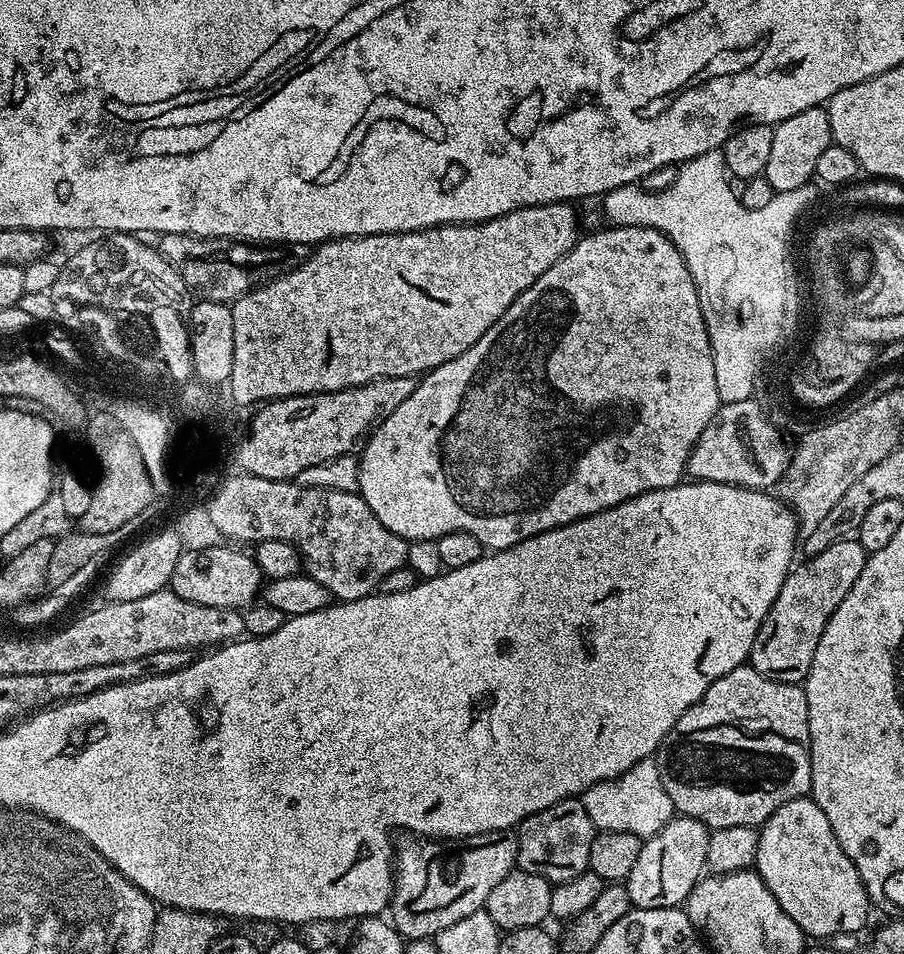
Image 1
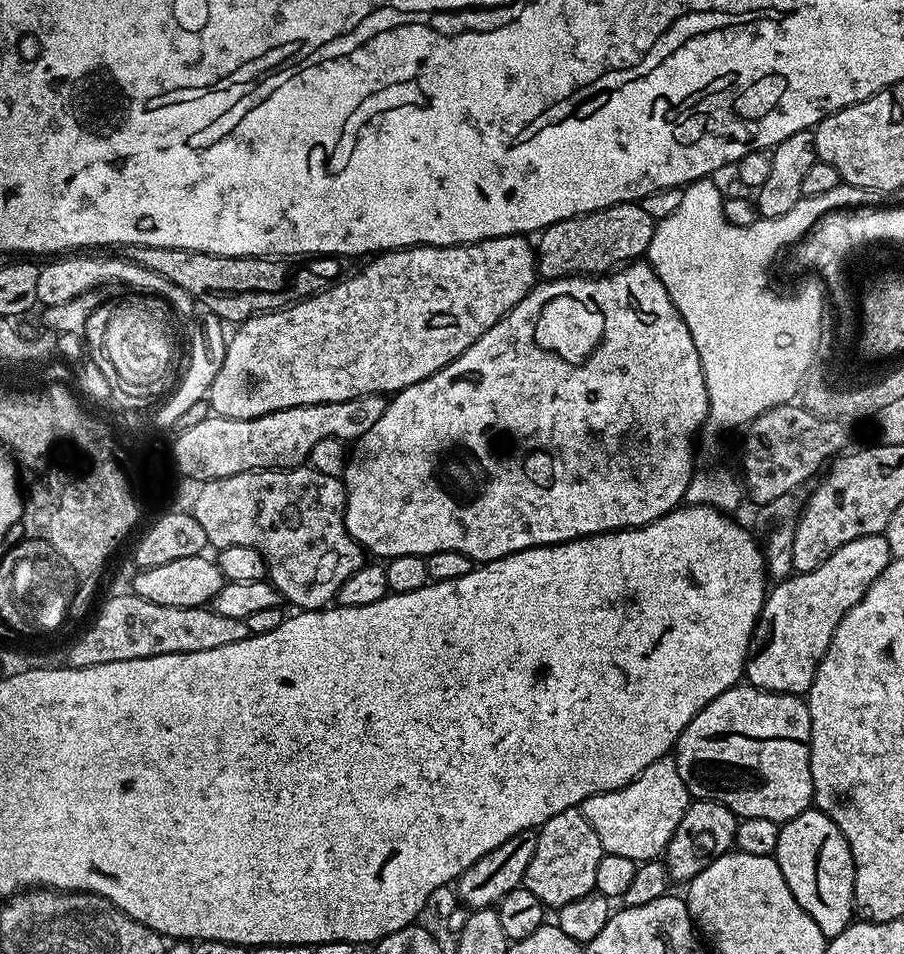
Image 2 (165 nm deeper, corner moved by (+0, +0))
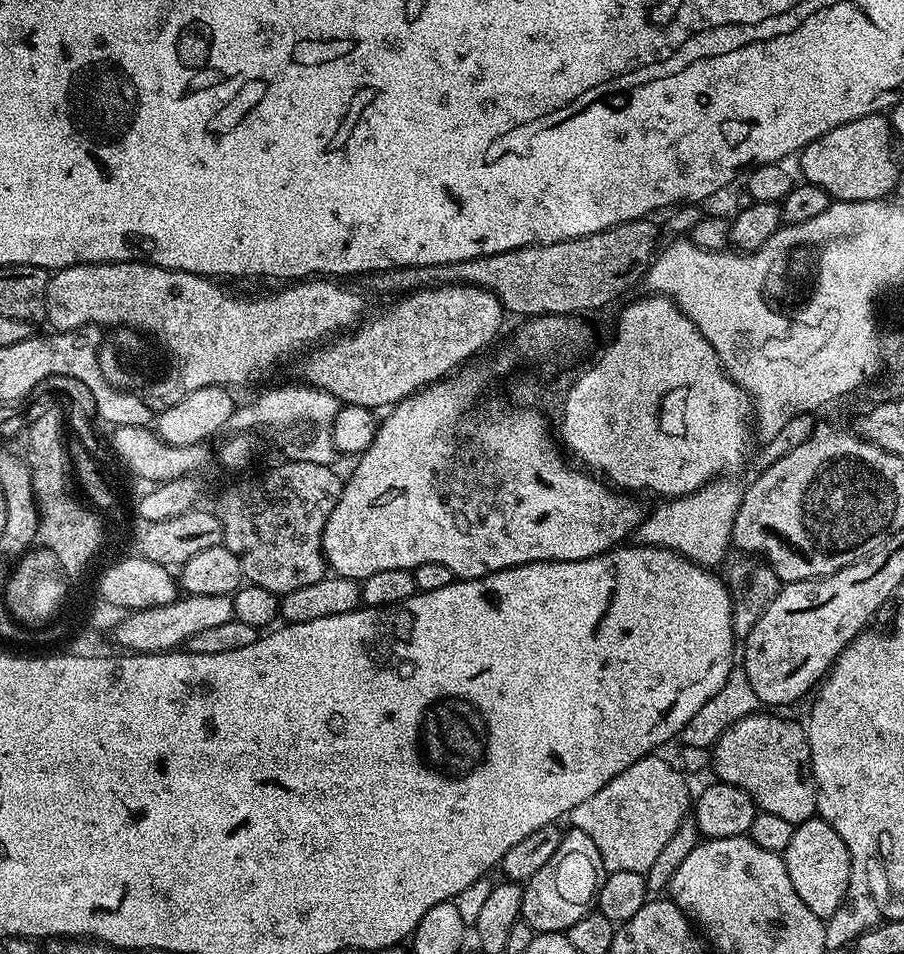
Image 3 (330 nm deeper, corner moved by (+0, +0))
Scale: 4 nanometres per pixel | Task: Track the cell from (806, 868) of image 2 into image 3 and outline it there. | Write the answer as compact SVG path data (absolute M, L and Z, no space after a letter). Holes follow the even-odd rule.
M819 818L804 820L796 825L794 838L790 838L790 846L782 853L784 865L790 874L790 882L794 882L794 890L798 890L798 898L810 906L810 910L821 918L827 918L838 910L844 901L844 895L850 882L850 854L838 838L838 834L829 824Z

